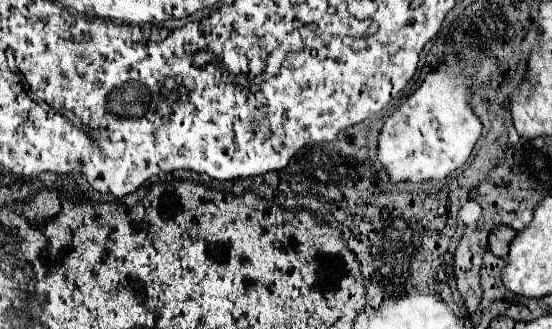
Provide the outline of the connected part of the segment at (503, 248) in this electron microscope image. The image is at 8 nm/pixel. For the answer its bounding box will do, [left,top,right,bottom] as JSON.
[488,225,516,257]

